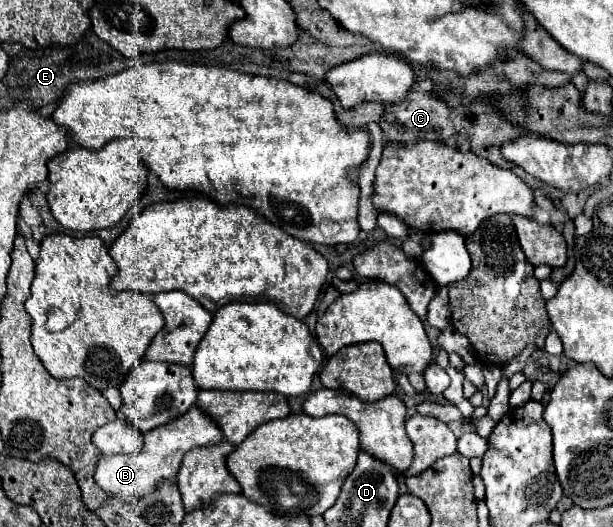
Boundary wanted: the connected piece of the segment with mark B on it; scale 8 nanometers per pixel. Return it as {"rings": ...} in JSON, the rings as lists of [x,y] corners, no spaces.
{"rings":[[[192,407],[184,417],[144,433],[144,445],[140,451],[130,453],[130,455],[100,457],[96,473],[94,473],[94,481],[110,497],[120,499],[124,505],[132,505],[136,499],[156,493],[158,483],[162,479],[176,479],[186,451],[208,447],[208,445],[218,445],[220,441],[222,441],[222,433],[218,425],[212,423],[212,419],[206,413],[202,413],[198,407]]]}

